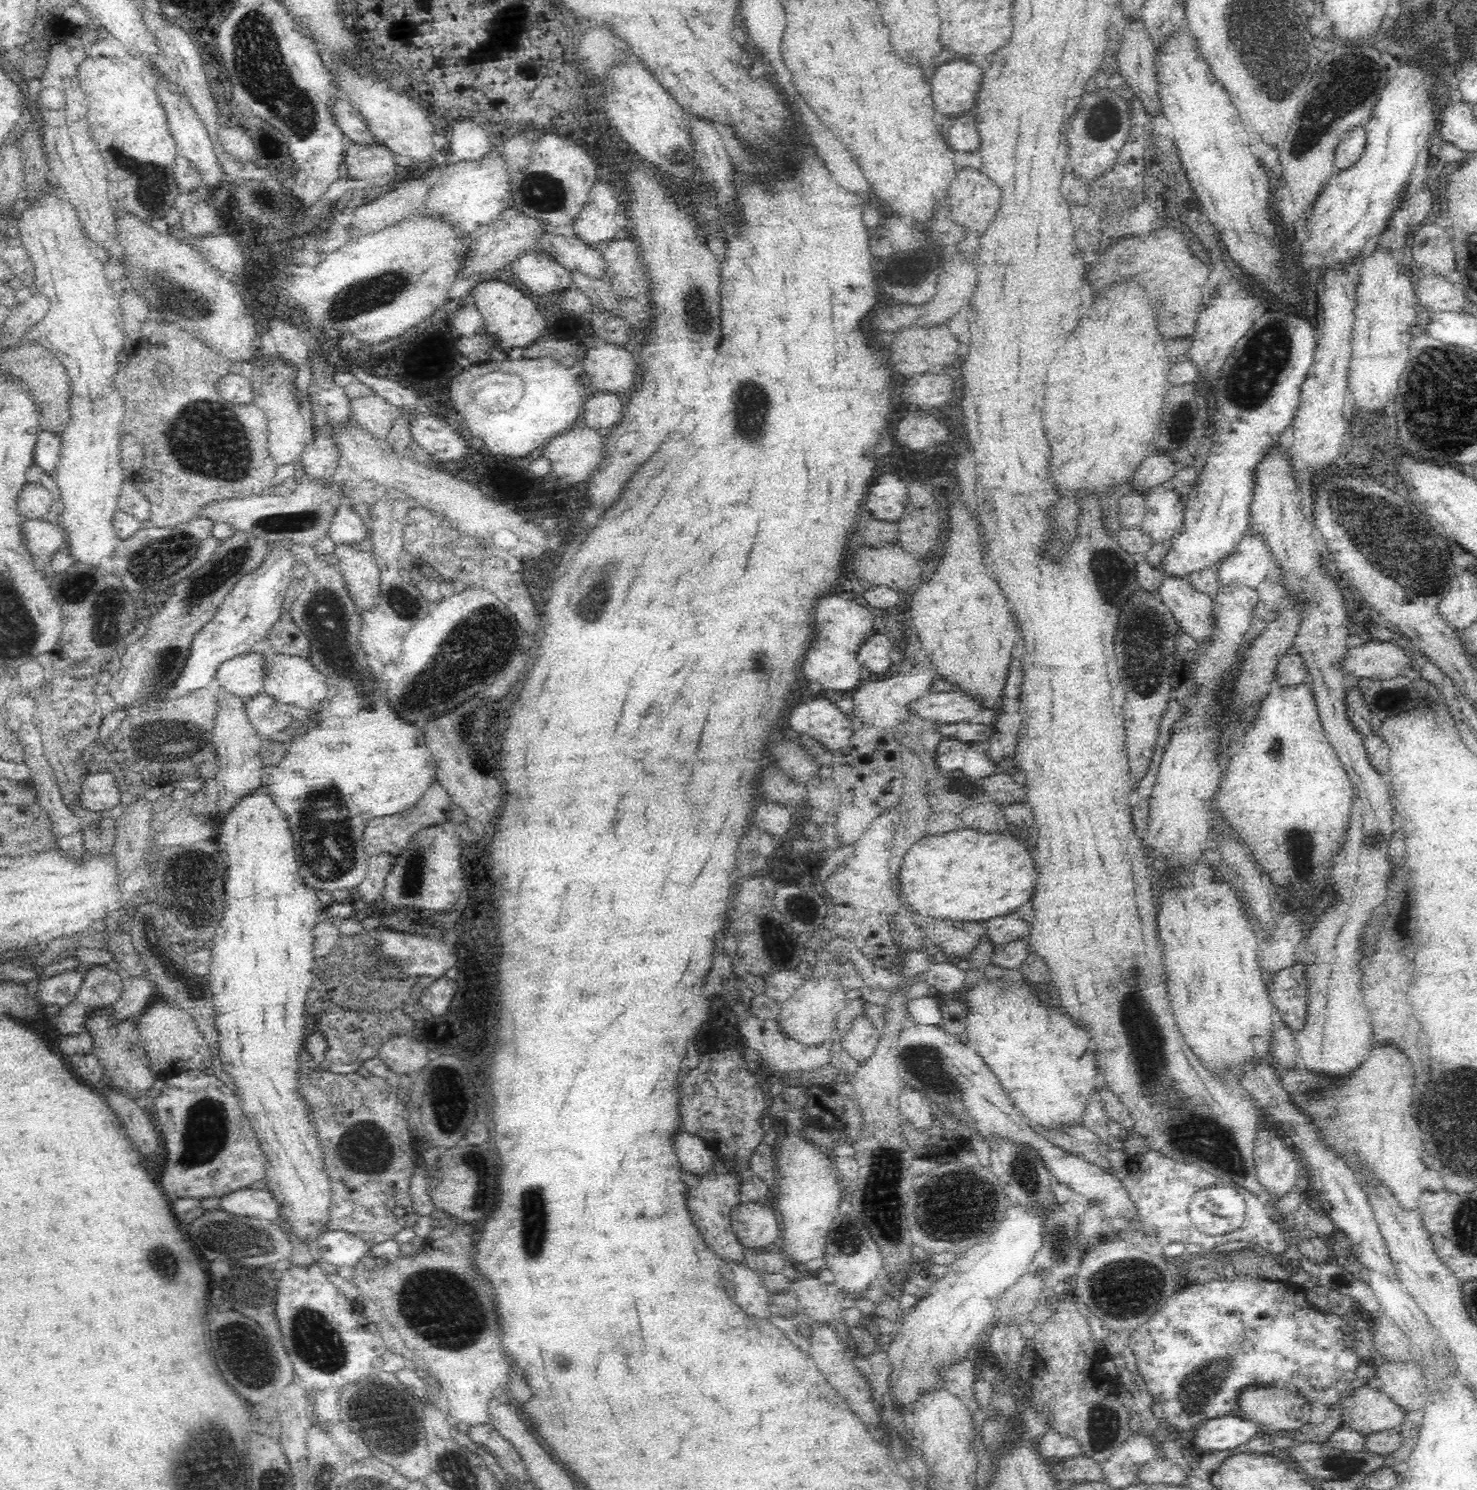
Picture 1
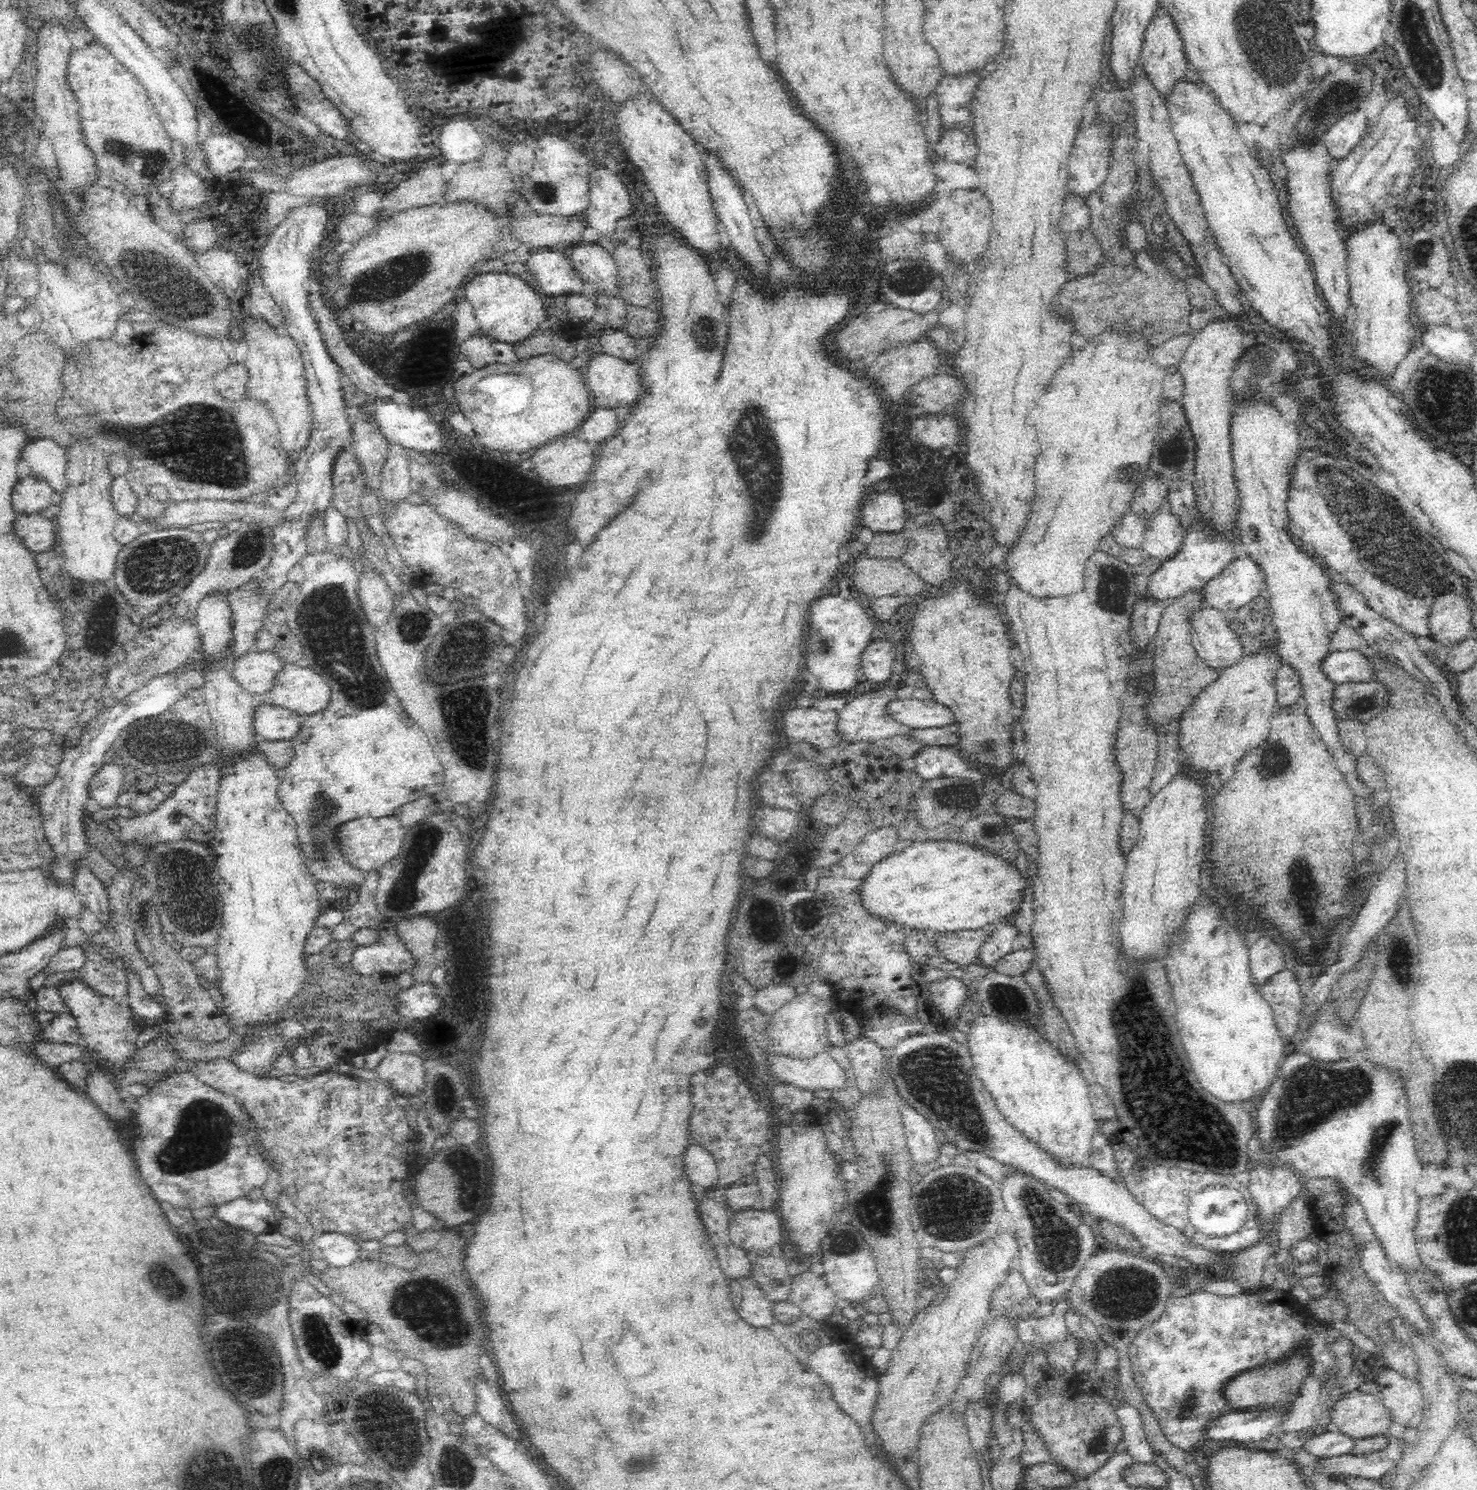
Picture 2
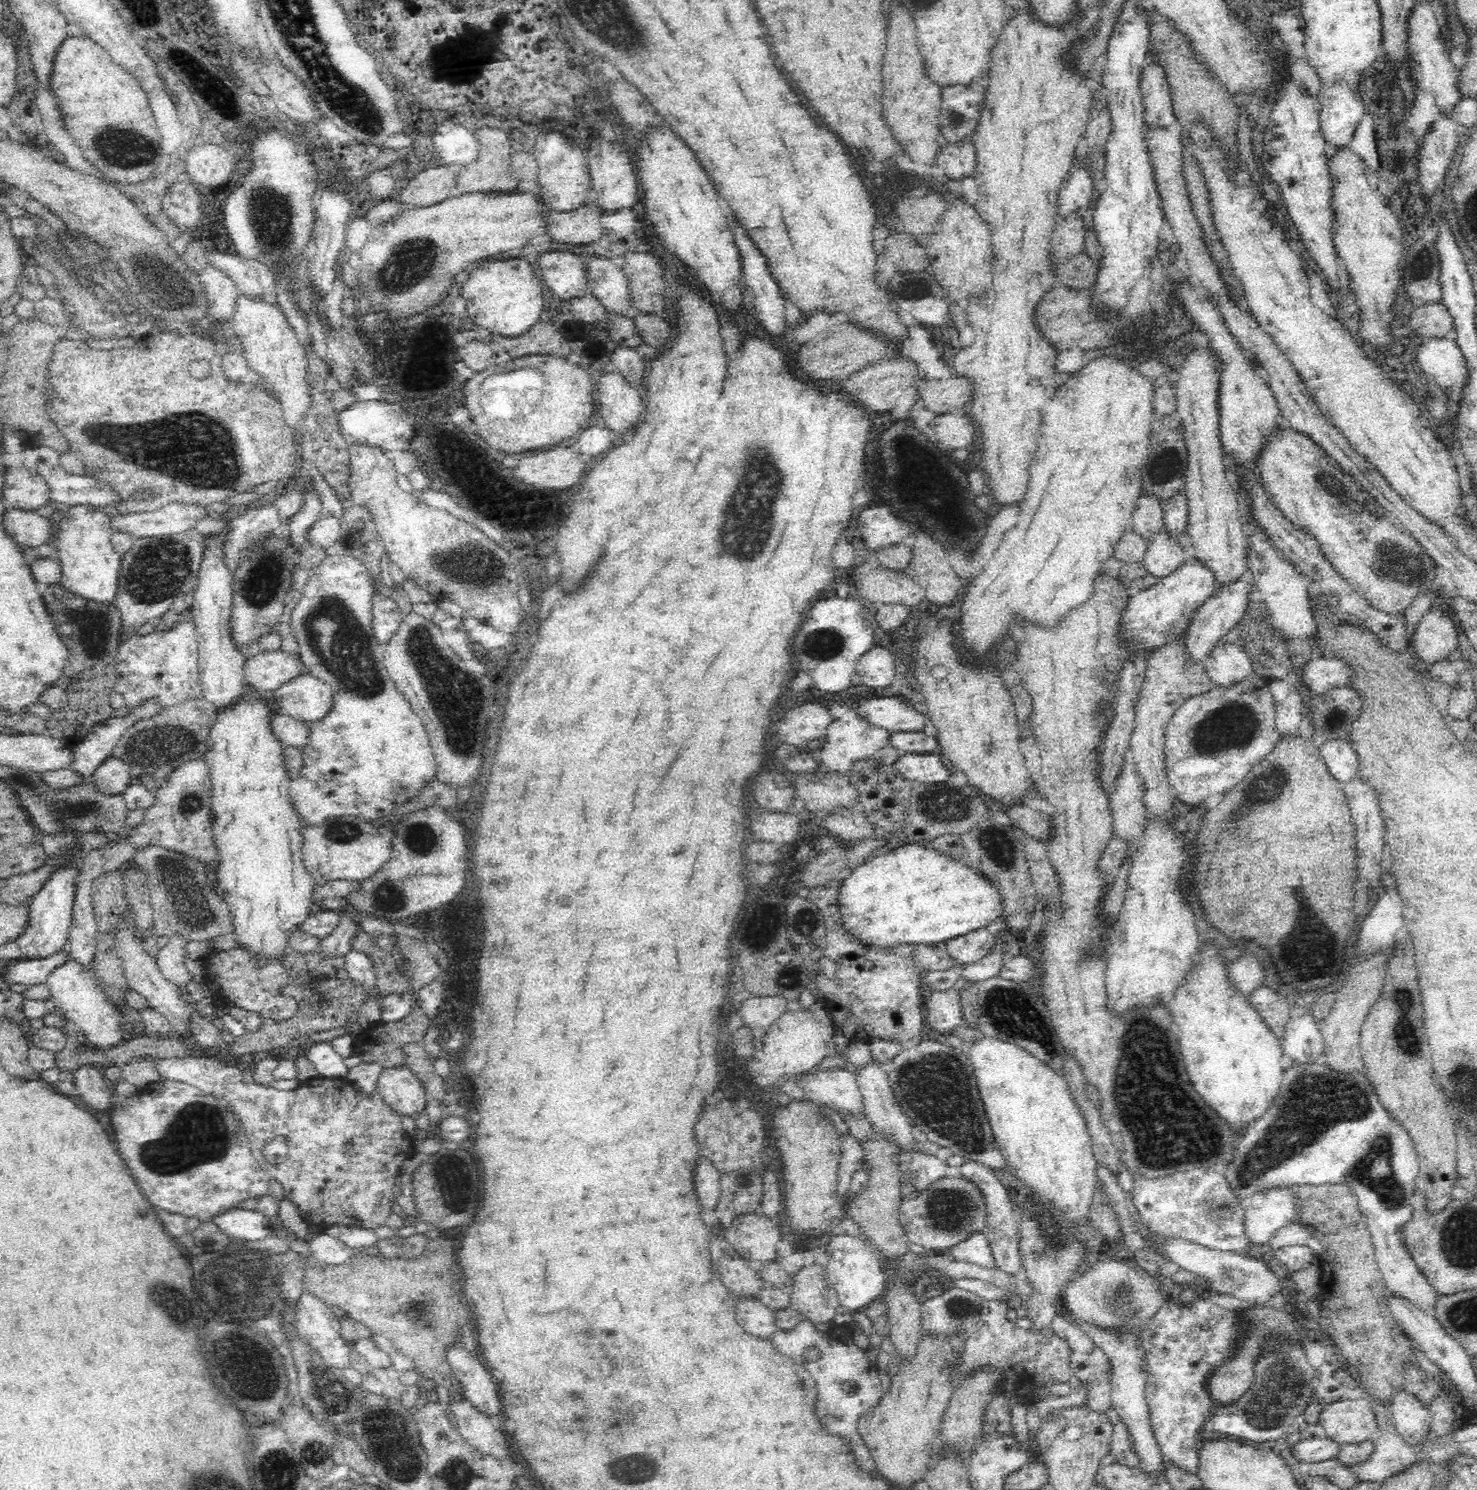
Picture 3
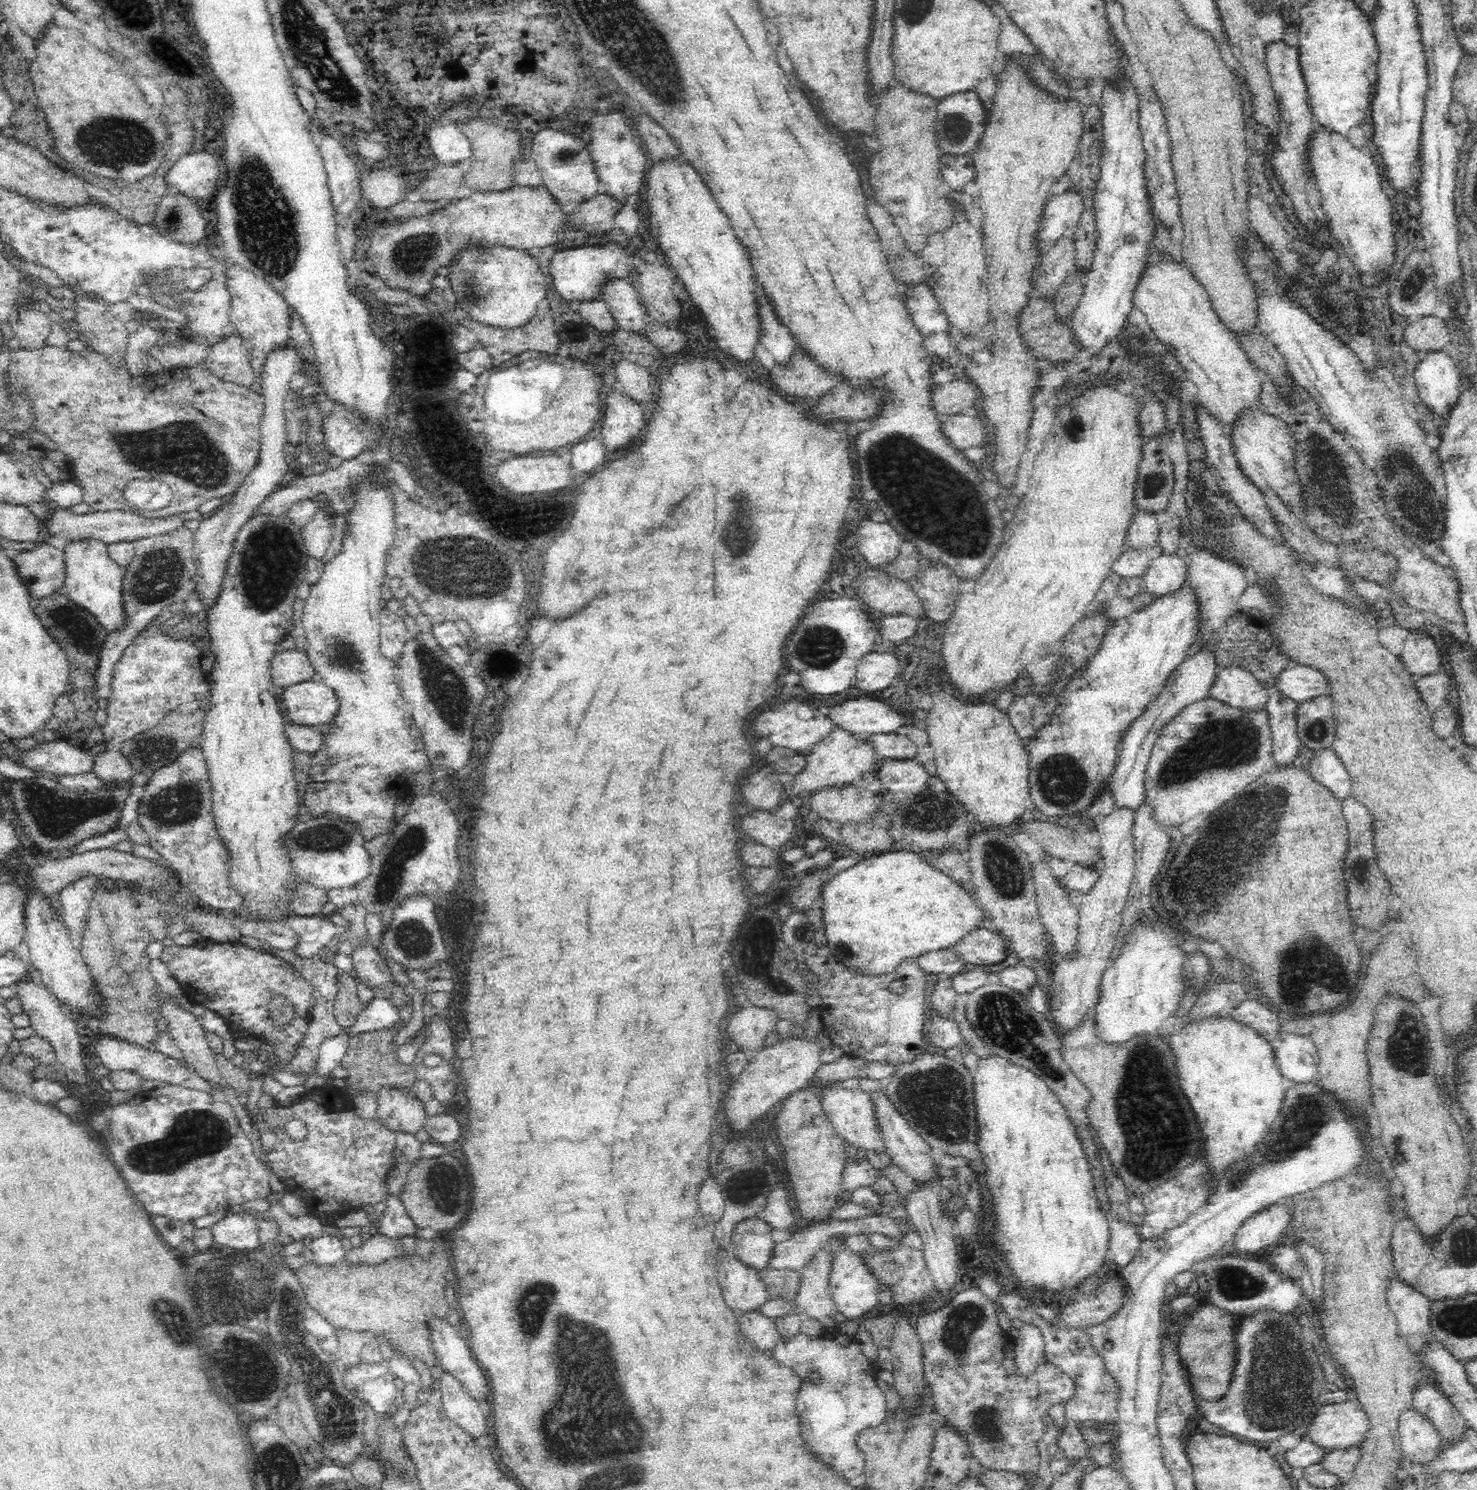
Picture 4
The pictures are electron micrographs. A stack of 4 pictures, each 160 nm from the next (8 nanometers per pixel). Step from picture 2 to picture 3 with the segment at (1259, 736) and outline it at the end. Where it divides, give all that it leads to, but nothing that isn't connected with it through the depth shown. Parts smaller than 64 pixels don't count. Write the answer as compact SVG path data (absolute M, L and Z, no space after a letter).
M1252 671L1242 680L1229 685L1215 685L1213 689L1198 696L1187 698L1172 716L1166 728L1166 769L1172 788L1178 792L1176 796L1186 806L1196 806L1196 802L1208 798L1210 794L1226 792L1231 786L1238 784L1249 771L1249 768L1262 760L1279 739L1276 731L1276 707L1274 695L1270 691L1271 680Z

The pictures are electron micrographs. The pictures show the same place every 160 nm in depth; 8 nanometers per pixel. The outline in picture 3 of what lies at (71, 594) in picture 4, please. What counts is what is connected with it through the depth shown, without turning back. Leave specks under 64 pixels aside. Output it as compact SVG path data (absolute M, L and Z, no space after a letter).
M91 504L70 505L66 509L58 509L55 517L55 545L61 556L61 580L67 590L73 594L96 600L96 602L112 602L118 589L118 575L123 556L114 549L111 539L113 534L112 516L102 508Z

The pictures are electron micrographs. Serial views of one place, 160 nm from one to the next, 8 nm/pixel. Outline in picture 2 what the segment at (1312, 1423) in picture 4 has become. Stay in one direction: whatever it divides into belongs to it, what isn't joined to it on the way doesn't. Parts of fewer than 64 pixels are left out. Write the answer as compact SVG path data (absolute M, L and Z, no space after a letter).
M1365 1387L1343 1395L1333 1405L1331 1417L1338 1431L1357 1440L1385 1434L1394 1422L1380 1395Z

